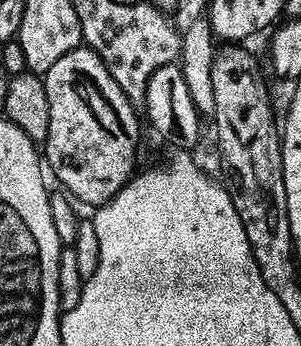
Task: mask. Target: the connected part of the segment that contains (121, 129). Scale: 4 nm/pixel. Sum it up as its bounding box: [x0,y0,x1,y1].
[43,46,139,205]

